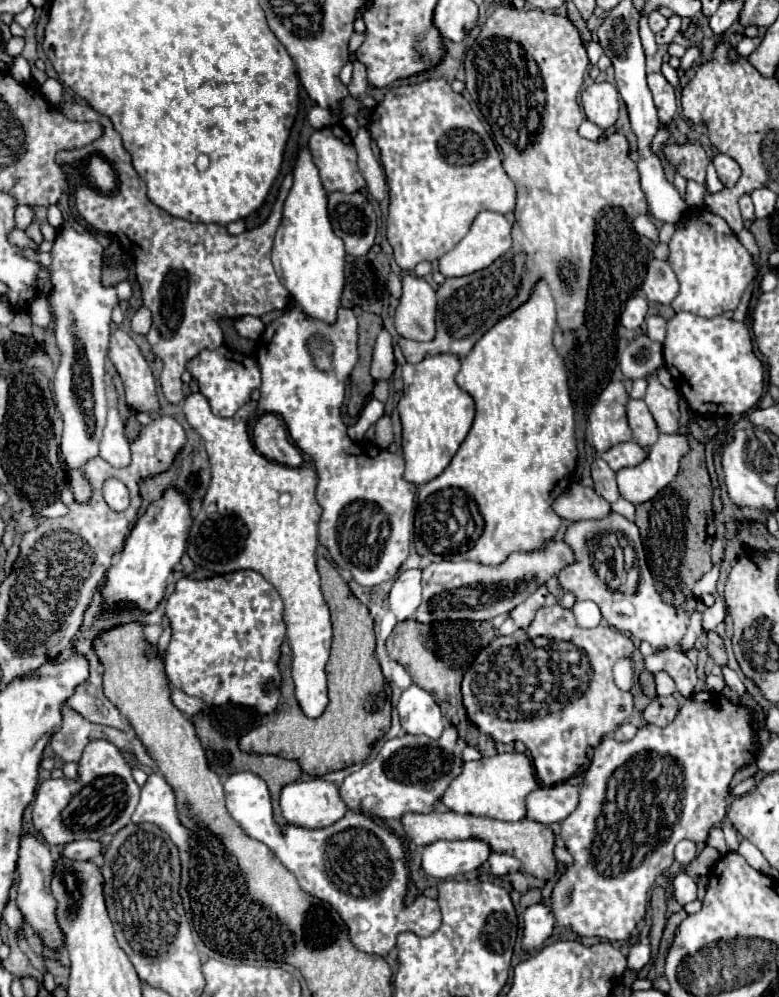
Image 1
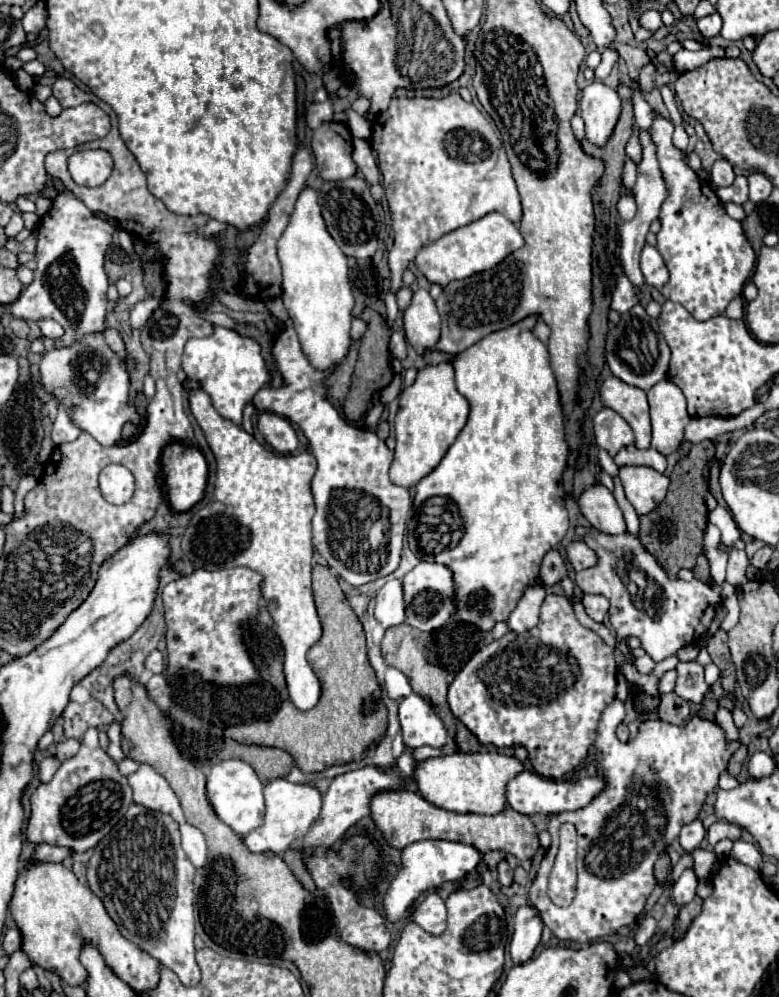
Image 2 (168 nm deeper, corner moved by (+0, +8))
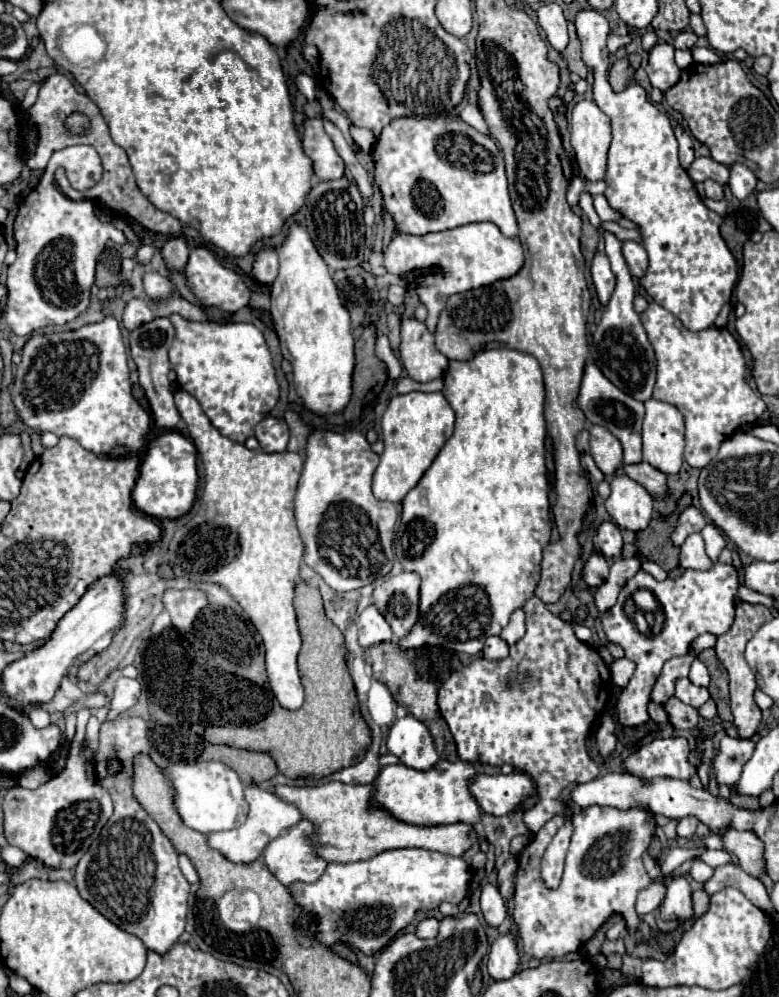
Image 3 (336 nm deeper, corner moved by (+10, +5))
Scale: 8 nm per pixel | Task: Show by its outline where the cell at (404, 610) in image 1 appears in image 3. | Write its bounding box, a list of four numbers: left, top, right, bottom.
[358,605,394,649]

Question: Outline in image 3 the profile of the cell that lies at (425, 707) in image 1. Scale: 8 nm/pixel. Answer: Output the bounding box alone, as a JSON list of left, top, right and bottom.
[386,715,440,771]

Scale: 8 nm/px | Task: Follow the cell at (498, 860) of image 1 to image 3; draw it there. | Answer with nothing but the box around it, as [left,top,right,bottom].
[480,885,506,927]

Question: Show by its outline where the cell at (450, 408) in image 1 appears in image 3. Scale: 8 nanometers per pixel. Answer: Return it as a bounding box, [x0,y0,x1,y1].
[372,393,454,503]

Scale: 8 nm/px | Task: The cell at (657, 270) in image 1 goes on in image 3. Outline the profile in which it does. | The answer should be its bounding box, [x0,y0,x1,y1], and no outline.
[622,241,648,279]

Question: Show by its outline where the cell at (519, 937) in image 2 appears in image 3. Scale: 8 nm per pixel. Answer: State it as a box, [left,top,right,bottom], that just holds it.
[488,933,518,981]

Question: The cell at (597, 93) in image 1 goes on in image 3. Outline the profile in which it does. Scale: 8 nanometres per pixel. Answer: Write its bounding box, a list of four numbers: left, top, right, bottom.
[570,99,610,181]

